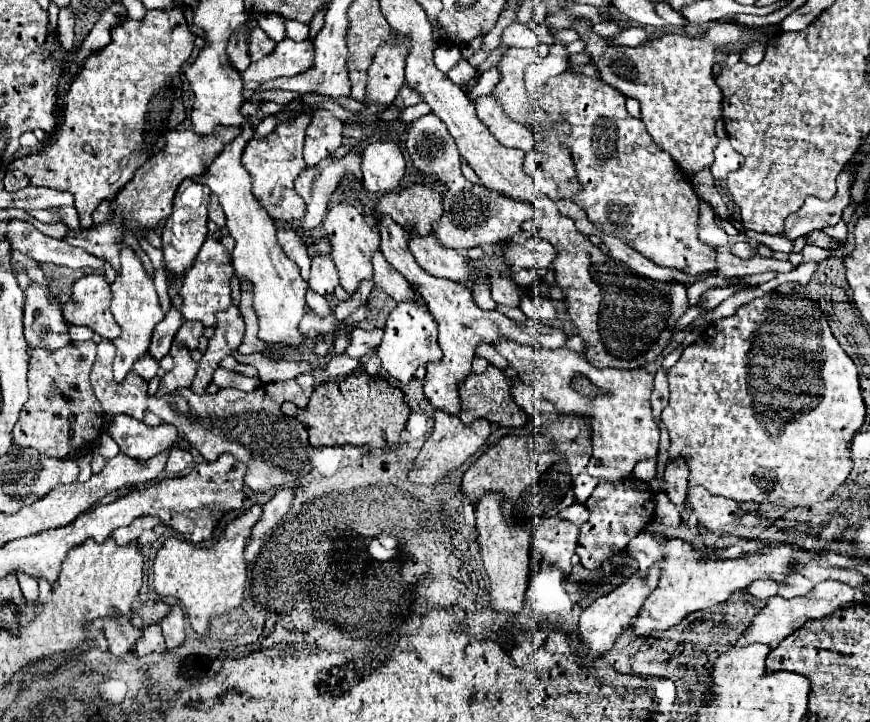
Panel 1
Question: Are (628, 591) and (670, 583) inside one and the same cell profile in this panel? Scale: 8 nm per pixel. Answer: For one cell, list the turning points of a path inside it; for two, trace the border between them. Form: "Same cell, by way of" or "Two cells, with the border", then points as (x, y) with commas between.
Two cells, with the border (640, 609), (643, 602), (646, 602), (646, 599), (650, 597), (651, 590), (654, 590), (655, 586), (658, 586), (660, 582), (662, 576), (661, 565)

